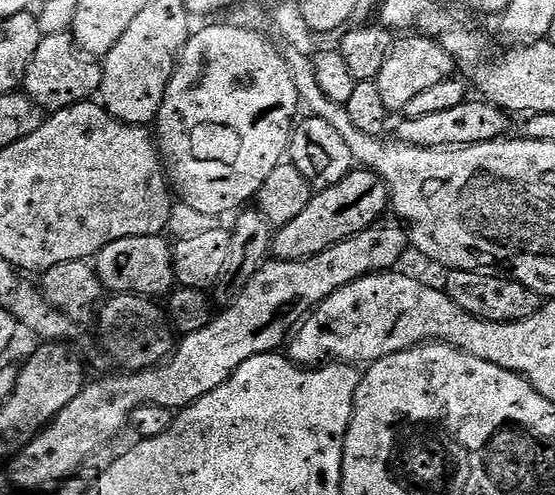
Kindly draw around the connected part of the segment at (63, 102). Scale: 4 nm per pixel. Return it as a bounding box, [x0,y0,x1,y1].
[21,31,103,112]

